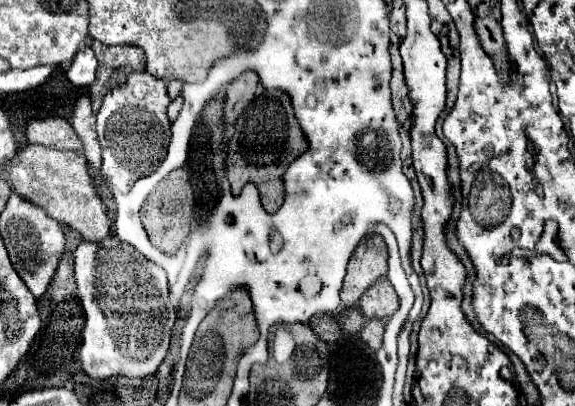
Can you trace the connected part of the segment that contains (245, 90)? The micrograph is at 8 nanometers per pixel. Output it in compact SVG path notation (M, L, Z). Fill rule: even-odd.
M243 72L237 80L227 86L225 96L225 124L237 120L237 116L245 110L245 106L253 100L259 84L259 76L255 72Z

